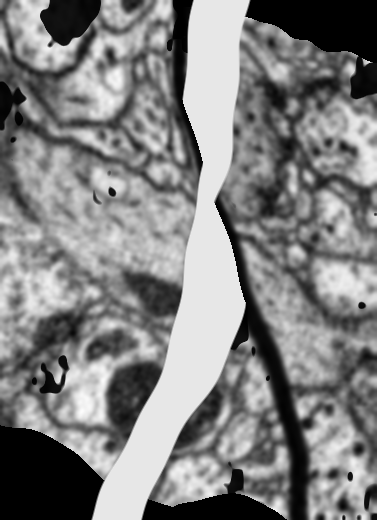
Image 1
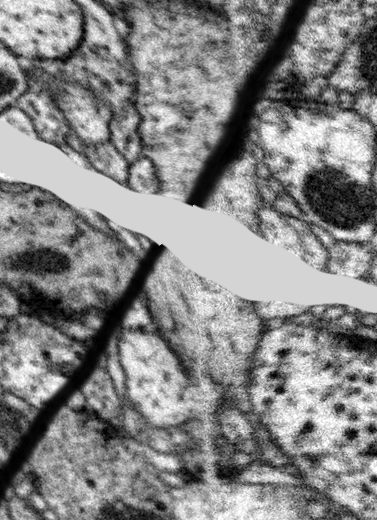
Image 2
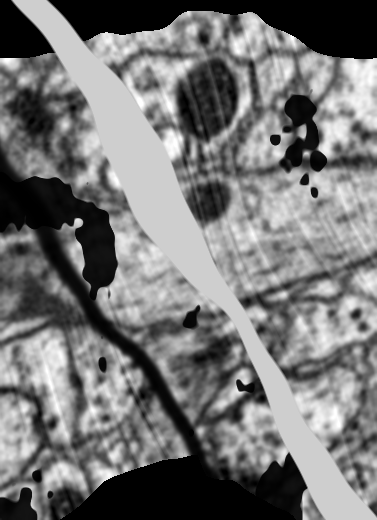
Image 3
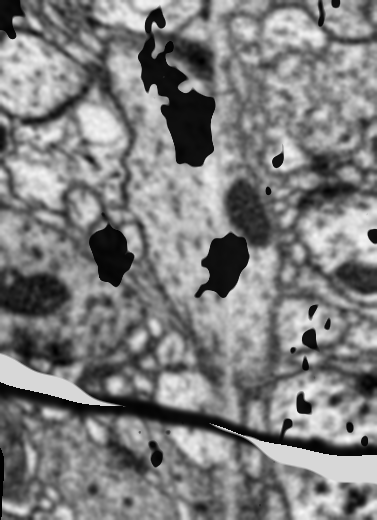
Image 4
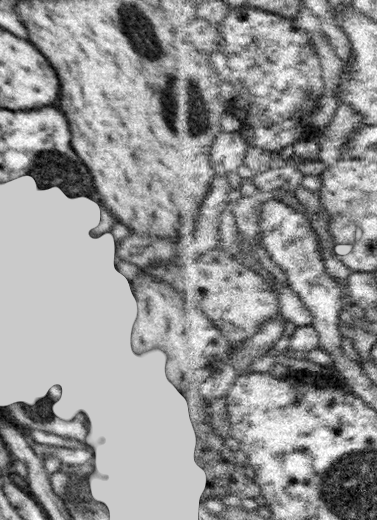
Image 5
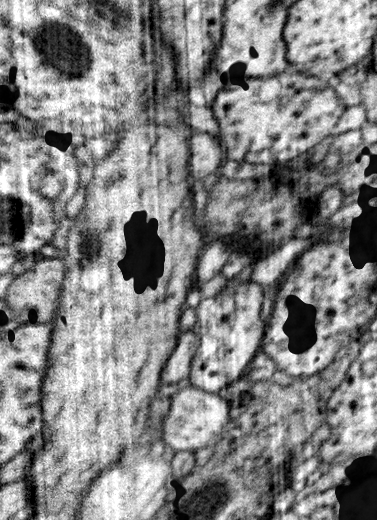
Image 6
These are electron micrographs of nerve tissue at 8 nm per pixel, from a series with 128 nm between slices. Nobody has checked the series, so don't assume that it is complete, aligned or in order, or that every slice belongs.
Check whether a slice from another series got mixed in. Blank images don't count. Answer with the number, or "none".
none

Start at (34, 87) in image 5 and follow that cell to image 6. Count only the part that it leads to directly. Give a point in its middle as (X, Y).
(327, 31)

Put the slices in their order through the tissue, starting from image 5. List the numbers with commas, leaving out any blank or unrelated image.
5, 4, 2, 1, 3, 6

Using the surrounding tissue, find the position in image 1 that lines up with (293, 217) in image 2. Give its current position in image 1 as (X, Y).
(237, 374)

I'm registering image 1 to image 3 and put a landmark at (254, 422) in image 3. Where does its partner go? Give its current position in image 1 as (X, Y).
(311, 139)

